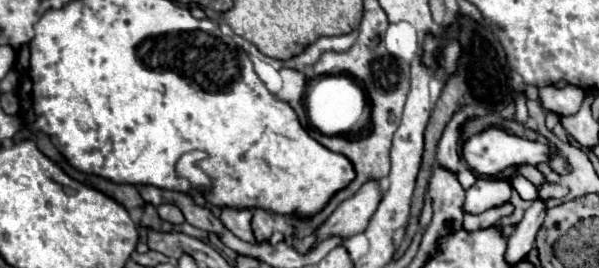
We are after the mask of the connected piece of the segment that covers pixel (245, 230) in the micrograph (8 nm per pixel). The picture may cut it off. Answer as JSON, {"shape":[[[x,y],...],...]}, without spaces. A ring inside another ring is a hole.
{"shape":[[[225,207],[221,213],[221,221],[223,225],[241,241],[251,243],[251,245],[259,245],[259,241],[253,235],[251,229],[251,219],[253,219],[253,211],[251,209],[237,209],[237,207]]]}

